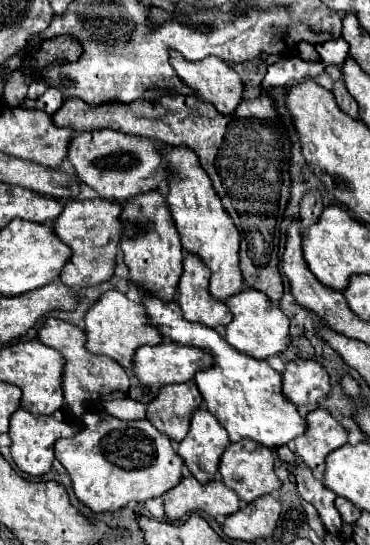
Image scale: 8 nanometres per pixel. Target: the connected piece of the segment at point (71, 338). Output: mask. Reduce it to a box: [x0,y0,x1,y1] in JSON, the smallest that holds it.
[38,316,130,416]

